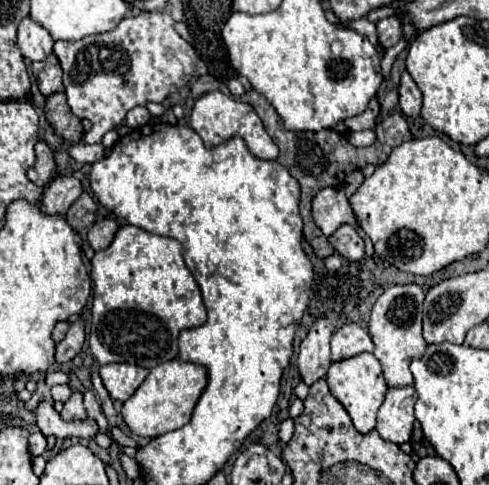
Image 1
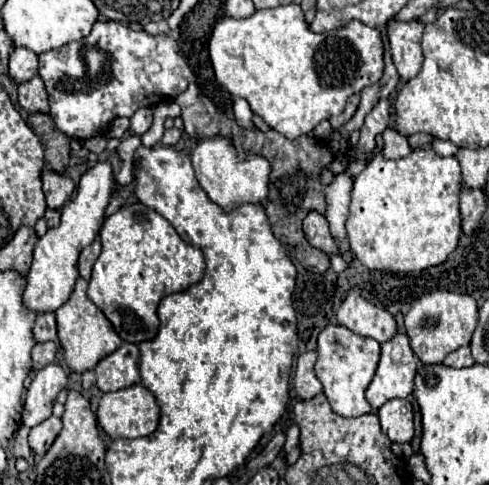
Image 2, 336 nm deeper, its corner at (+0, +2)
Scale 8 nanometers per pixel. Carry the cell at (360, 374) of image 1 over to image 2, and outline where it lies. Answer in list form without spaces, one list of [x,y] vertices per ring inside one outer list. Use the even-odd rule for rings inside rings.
[[[327,325],[317,339],[317,363],[315,373],[321,381],[327,401],[331,403],[331,409],[341,417],[359,417],[365,415],[371,409],[371,405],[365,399],[365,389],[371,383],[377,363],[381,357],[381,343],[363,335],[357,335],[341,325]]]

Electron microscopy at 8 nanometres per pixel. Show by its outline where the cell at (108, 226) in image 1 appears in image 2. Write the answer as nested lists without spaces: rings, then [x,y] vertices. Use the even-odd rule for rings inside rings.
[[[99,237],[81,251],[79,261],[77,261],[77,269],[79,269],[79,275],[81,275],[85,281],[89,281],[89,277],[91,277],[91,267],[93,267],[93,263],[95,263],[95,259],[99,257],[99,253],[101,253],[101,241],[99,241]]]

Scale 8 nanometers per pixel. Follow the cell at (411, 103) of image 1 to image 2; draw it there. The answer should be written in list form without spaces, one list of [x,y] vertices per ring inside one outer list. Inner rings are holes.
[[[415,19],[409,23],[403,21],[389,21],[385,25],[385,35],[389,39],[389,51],[393,57],[393,63],[399,71],[399,77],[403,81],[413,79],[423,63],[423,51],[421,51],[421,35],[425,25]]]

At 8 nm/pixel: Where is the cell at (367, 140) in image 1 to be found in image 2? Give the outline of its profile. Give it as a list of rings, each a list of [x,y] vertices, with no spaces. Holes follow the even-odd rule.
[[[385,129],[383,131],[383,155],[387,159],[399,159],[399,157],[405,157],[409,155],[413,149],[409,147],[409,141],[407,137],[399,135],[397,131],[393,129]]]

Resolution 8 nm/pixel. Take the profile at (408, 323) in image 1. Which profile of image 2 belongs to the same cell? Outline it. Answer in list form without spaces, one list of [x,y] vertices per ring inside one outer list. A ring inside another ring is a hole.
[[[397,333],[391,341],[381,345],[381,361],[377,373],[365,391],[365,399],[369,401],[373,411],[377,411],[389,399],[405,399],[413,391],[415,373],[417,373],[417,357],[409,345],[409,339],[405,333]]]

